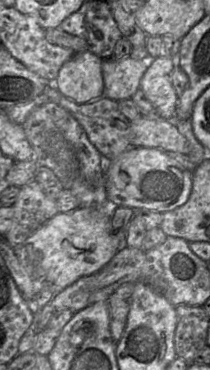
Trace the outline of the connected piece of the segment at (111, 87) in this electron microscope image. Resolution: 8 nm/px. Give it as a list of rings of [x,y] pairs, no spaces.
[[[130,56],[123,59],[103,59],[103,96],[116,101],[131,99],[140,88],[140,81],[148,64],[147,60],[136,60]]]

